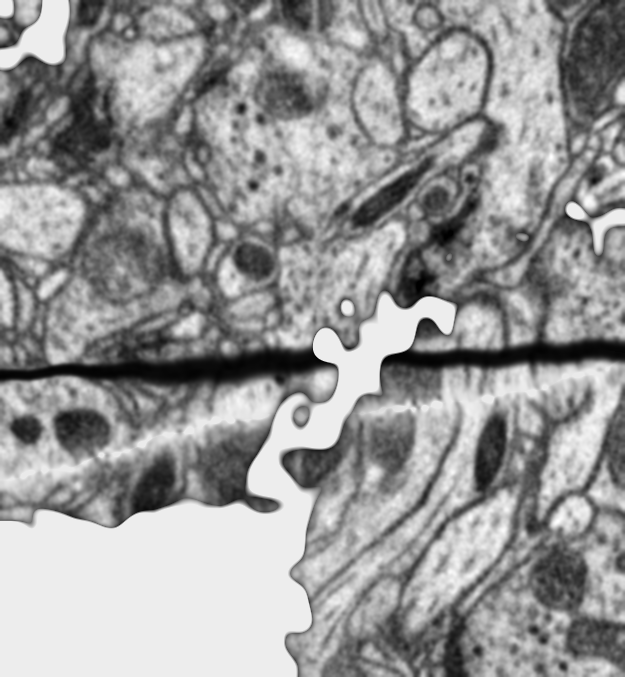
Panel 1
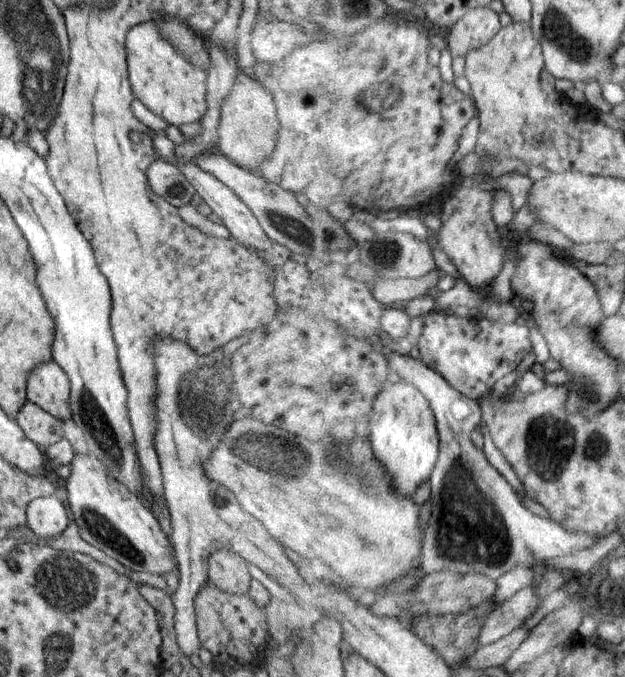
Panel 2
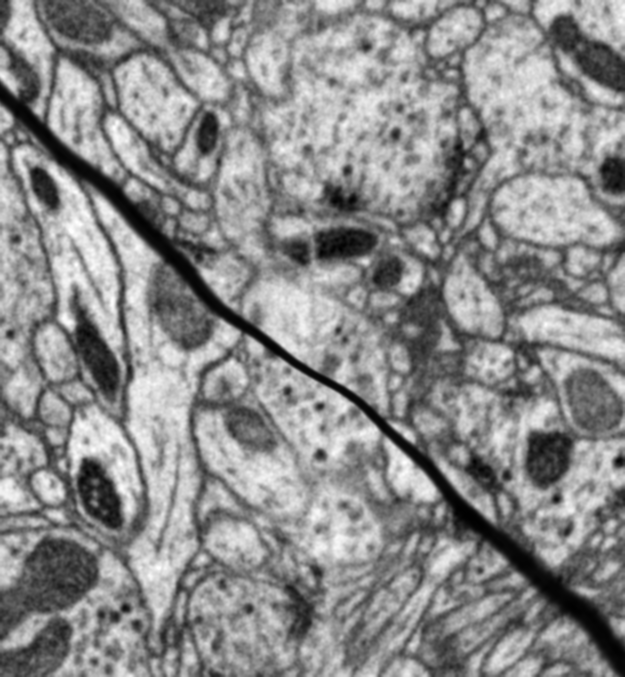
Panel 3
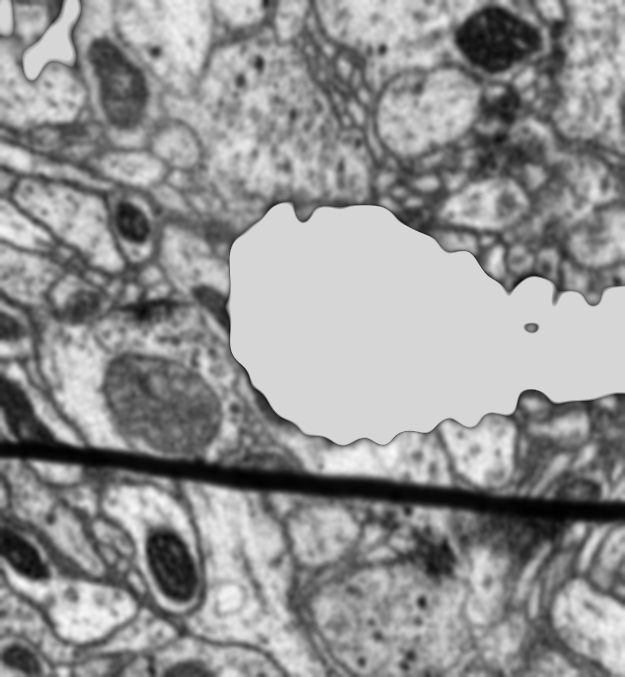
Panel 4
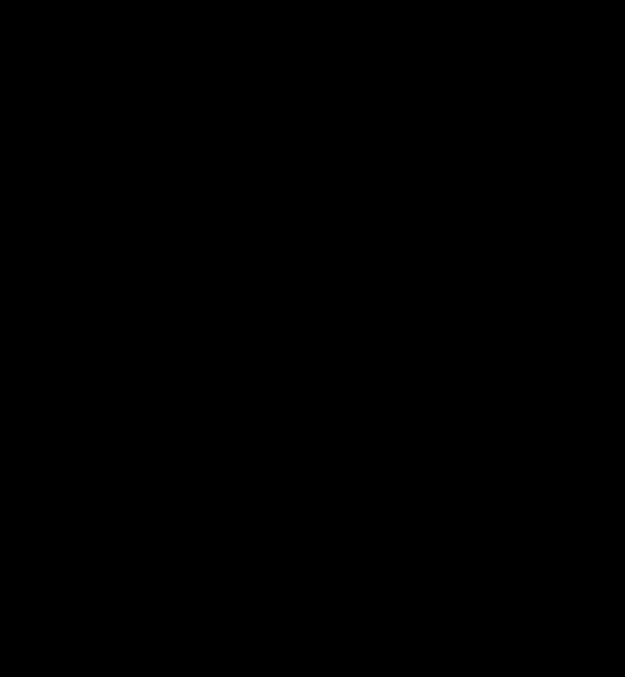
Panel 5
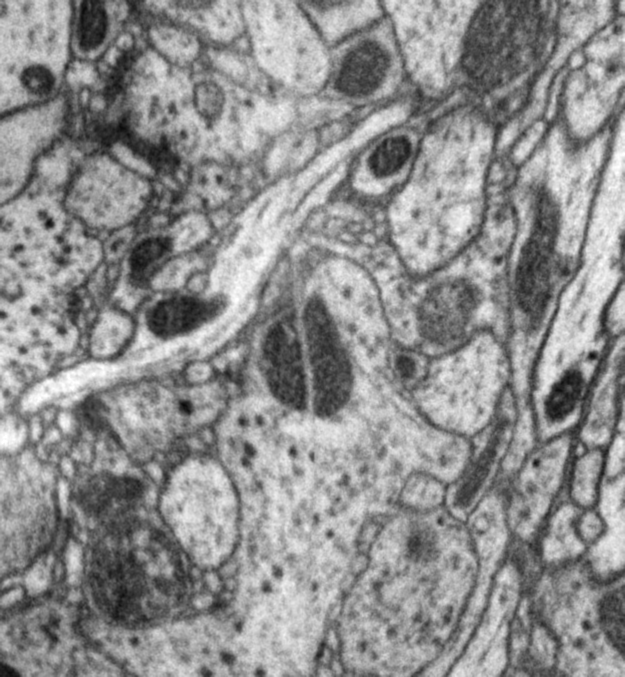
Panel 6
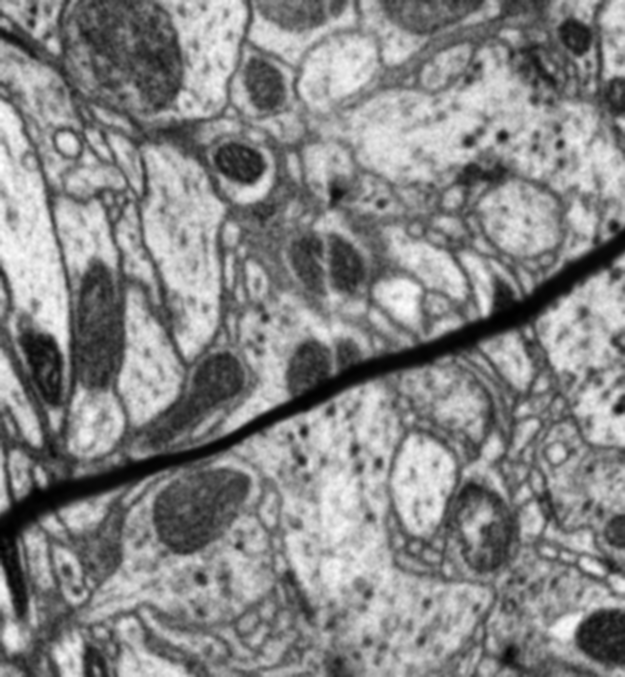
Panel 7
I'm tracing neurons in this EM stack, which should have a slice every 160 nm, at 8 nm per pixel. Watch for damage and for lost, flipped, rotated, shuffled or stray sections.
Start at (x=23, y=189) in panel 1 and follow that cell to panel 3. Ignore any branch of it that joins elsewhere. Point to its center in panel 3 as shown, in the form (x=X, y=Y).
(x=552, y=211)

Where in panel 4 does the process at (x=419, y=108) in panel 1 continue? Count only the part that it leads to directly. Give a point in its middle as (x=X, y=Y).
(x=77, y=217)

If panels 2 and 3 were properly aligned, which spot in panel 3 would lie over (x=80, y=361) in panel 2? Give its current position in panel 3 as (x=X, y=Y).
(x=102, y=348)

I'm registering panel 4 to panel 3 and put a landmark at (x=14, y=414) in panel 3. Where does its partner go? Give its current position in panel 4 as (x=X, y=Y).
(x=77, y=553)

